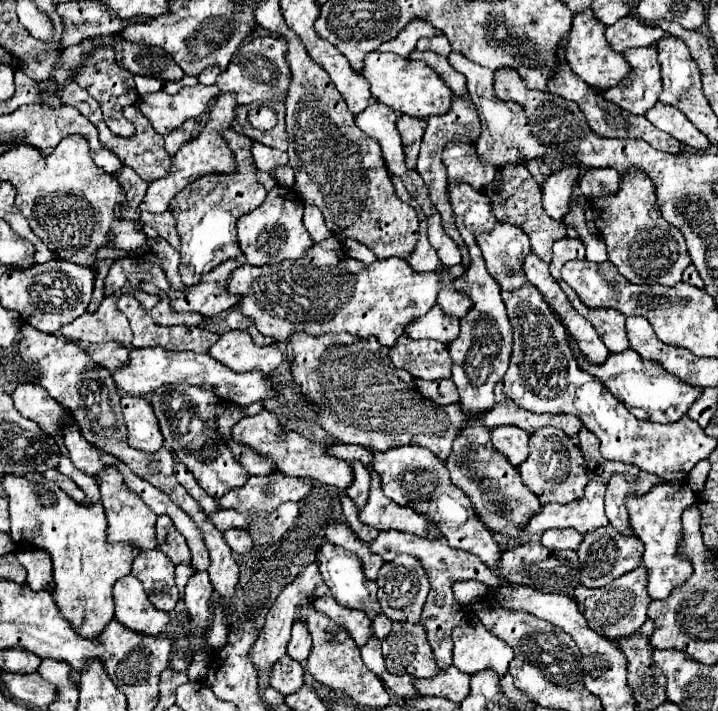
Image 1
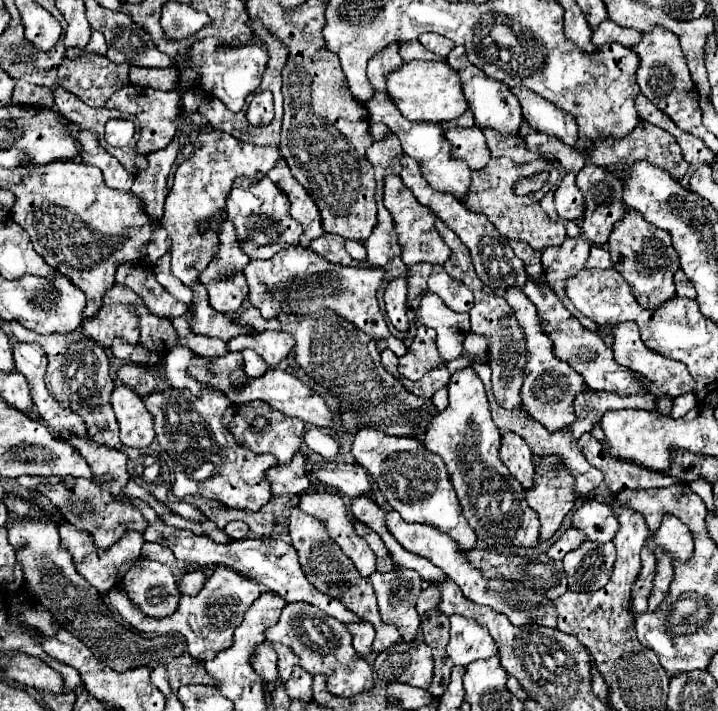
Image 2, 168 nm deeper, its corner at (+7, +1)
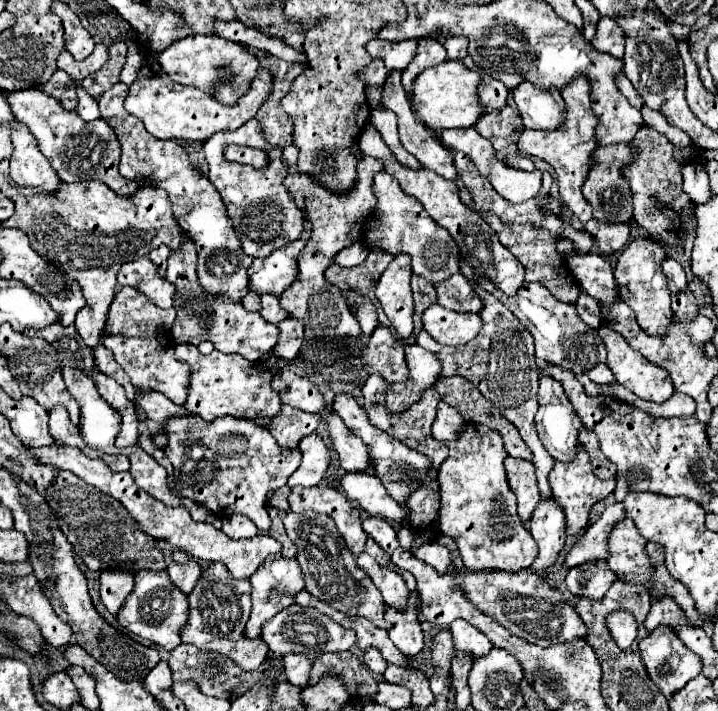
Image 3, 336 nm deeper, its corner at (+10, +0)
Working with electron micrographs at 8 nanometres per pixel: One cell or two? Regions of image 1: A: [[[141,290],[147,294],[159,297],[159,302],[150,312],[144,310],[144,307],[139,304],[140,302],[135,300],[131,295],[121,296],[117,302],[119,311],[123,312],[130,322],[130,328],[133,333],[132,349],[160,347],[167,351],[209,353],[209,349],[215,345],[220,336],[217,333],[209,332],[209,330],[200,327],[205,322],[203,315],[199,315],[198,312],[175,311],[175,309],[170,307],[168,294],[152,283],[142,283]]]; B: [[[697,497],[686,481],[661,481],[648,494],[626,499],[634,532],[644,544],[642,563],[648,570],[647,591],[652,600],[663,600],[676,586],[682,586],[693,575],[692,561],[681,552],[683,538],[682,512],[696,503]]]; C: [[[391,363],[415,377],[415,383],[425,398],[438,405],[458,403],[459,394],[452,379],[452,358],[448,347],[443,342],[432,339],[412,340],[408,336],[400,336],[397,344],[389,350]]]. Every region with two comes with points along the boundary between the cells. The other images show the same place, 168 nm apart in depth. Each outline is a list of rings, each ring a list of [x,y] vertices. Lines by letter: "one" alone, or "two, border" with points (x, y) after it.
A: two, border (149, 312), (152, 319), (161, 325), (182, 324), (199, 327)
B: one
C: two, border (416, 379), (434, 380), (451, 379)

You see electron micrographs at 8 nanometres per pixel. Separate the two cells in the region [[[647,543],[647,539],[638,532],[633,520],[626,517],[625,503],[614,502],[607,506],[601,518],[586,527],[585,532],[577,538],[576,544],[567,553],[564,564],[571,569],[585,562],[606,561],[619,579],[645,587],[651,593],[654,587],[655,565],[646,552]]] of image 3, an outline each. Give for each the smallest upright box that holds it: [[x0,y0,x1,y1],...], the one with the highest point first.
[[564,502,626,568],[608,517,654,593]]

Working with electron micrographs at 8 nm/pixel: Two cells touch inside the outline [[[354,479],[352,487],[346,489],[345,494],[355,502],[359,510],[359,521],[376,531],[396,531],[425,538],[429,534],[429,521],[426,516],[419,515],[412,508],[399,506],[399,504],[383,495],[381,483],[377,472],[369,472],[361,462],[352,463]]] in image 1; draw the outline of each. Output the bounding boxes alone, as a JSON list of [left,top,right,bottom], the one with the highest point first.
[[345,461,371,511],[359,472,429,538]]

